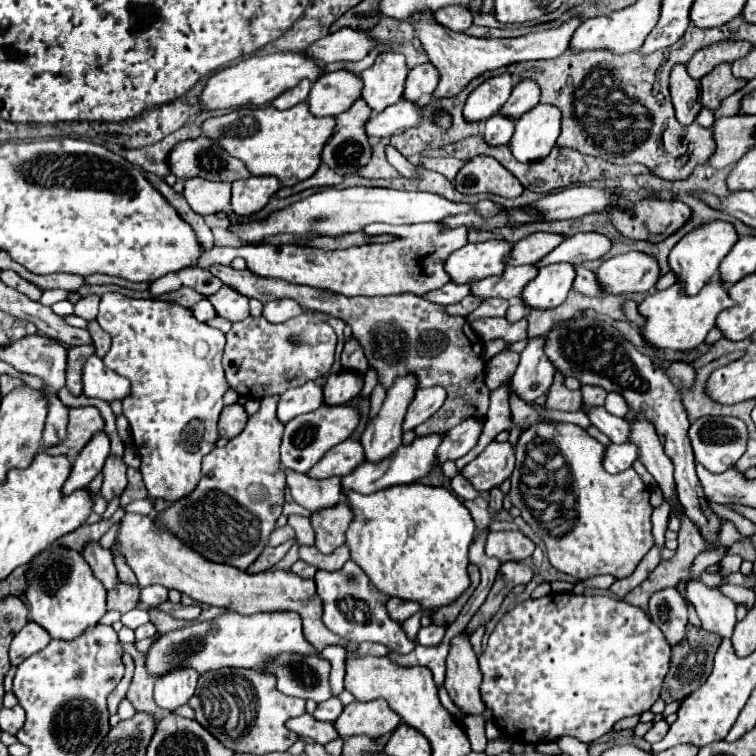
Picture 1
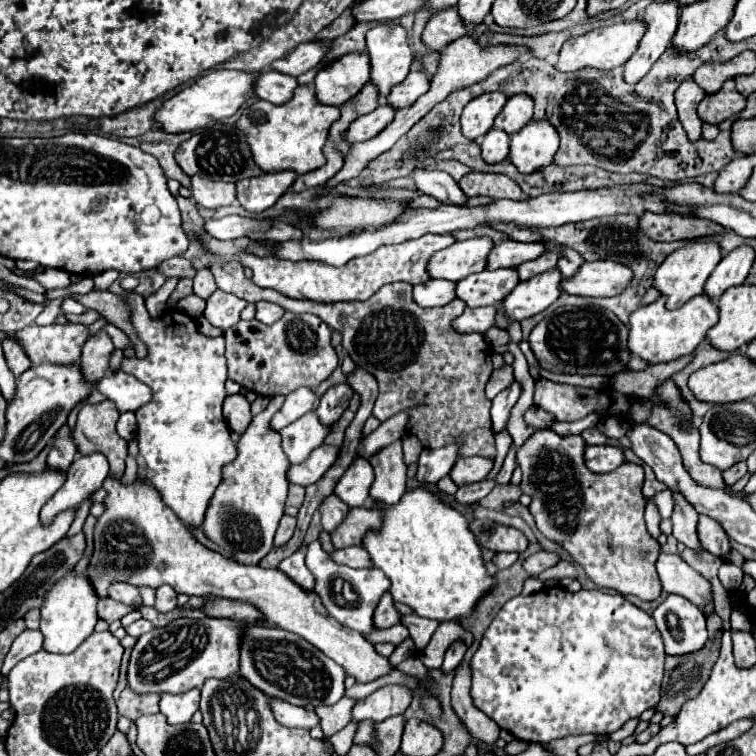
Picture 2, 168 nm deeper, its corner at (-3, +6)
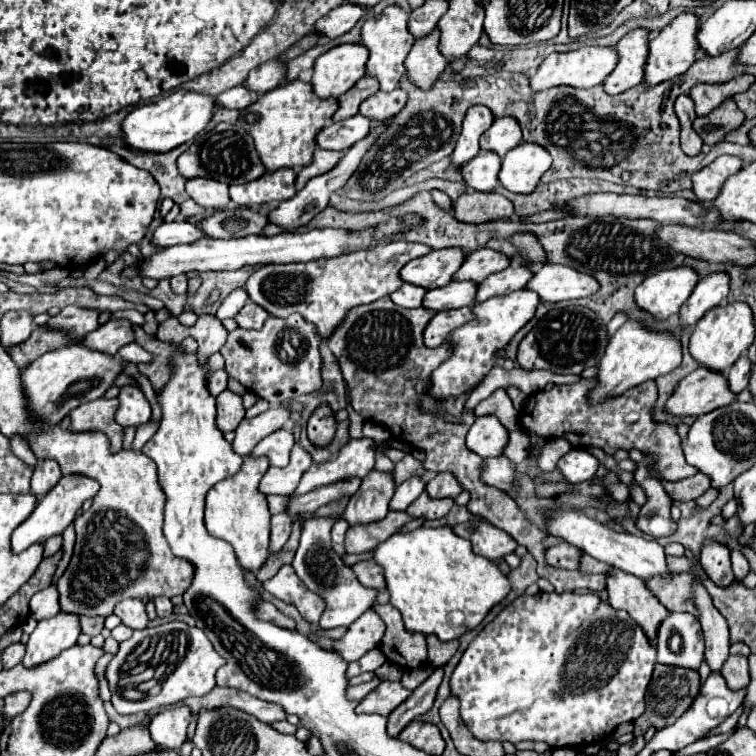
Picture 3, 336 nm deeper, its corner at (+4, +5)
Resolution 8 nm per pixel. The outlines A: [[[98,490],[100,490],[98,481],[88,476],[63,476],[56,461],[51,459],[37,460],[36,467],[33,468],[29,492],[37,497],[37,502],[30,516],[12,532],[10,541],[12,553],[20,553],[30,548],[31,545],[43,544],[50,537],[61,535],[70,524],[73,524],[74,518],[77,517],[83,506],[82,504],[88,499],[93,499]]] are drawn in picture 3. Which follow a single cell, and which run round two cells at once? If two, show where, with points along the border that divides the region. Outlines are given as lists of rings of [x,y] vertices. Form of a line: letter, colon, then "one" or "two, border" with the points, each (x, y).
A: two, border (63, 476), (44, 496), (37, 498)

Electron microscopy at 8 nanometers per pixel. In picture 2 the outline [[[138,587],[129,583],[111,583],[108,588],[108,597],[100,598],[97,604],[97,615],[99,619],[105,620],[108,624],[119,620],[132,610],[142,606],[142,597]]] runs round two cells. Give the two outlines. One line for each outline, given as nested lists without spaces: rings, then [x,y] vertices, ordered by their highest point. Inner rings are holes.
[[[120,581],[111,583],[108,588],[108,597],[130,606],[142,606],[142,597],[139,593],[138,587]]]
[[[111,597],[100,598],[97,604],[97,615],[99,619],[105,620],[108,624],[112,624],[113,621],[119,620],[125,616],[125,614],[132,612],[132,610],[139,609],[139,606],[130,606],[118,602]]]

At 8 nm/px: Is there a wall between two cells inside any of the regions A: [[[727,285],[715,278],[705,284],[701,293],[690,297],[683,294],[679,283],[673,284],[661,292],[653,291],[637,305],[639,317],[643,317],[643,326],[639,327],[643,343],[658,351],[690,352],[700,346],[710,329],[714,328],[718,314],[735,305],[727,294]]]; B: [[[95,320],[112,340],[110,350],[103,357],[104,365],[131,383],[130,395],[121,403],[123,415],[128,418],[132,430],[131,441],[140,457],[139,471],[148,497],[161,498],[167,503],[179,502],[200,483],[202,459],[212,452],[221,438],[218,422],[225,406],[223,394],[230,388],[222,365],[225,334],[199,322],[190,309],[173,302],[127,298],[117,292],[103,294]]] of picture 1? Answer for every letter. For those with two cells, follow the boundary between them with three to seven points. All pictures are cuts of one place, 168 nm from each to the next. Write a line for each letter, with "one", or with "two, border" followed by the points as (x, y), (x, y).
A: one
B: one

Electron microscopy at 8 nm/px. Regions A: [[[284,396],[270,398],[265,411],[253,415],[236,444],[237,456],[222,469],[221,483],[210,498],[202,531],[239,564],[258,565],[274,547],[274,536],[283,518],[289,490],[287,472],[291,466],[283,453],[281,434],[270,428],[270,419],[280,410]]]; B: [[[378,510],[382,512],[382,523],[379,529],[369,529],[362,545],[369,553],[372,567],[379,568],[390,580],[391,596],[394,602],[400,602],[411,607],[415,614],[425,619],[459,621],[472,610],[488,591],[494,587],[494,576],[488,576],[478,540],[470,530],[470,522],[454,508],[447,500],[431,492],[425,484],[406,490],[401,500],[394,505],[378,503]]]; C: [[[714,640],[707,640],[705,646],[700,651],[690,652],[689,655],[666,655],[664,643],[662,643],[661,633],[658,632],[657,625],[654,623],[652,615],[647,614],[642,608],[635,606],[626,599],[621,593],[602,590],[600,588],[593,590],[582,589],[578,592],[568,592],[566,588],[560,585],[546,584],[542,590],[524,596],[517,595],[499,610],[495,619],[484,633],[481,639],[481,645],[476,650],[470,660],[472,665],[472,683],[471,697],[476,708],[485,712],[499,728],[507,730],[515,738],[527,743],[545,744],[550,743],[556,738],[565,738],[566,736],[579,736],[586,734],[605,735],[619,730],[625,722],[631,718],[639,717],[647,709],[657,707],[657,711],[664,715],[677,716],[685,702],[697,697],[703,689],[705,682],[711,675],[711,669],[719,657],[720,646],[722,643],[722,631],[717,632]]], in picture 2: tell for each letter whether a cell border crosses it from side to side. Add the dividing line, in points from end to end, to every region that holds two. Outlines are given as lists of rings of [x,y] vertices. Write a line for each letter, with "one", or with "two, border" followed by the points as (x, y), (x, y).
A: one
B: one
C: two, border (666, 655), (664, 659), (664, 673), (660, 683), (660, 698), (657, 705)

